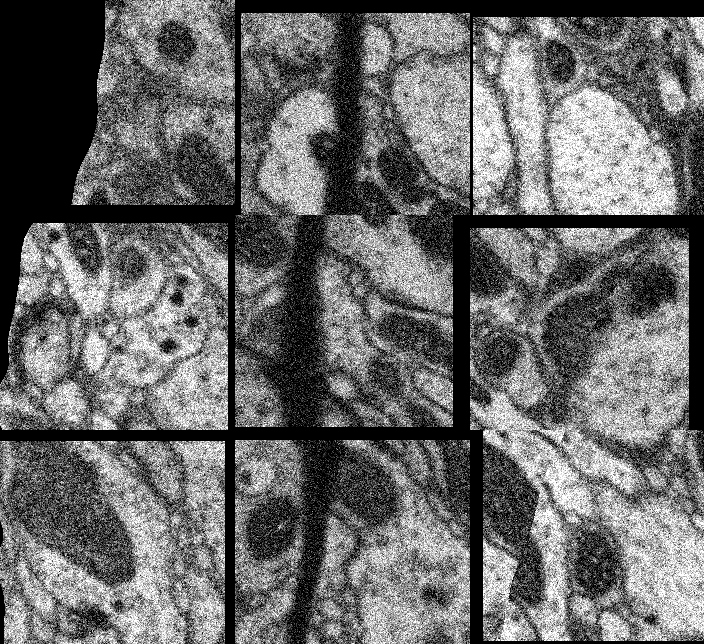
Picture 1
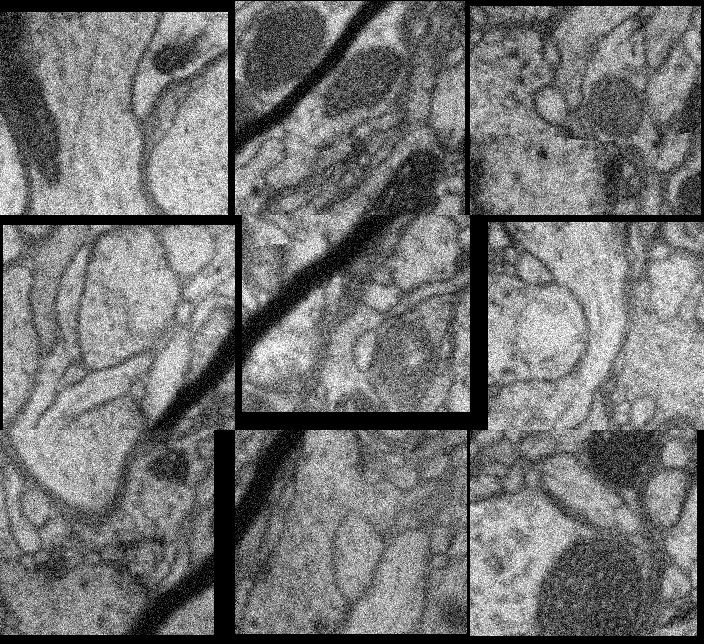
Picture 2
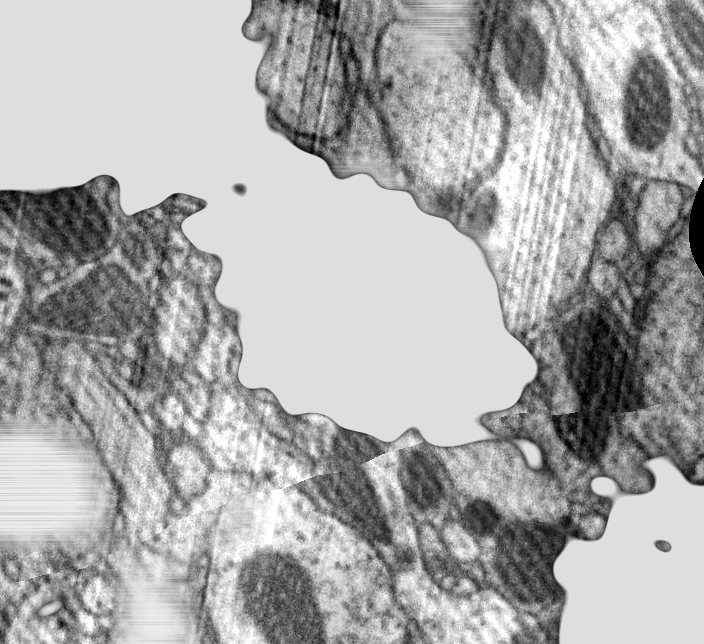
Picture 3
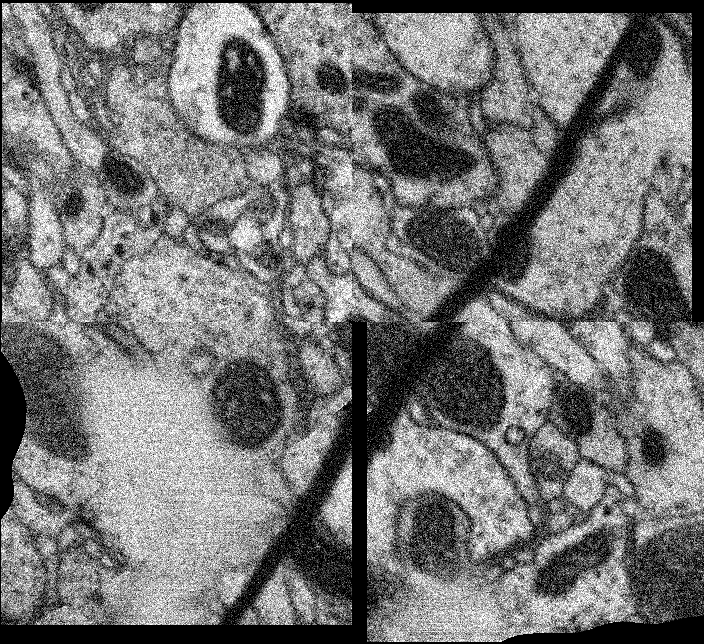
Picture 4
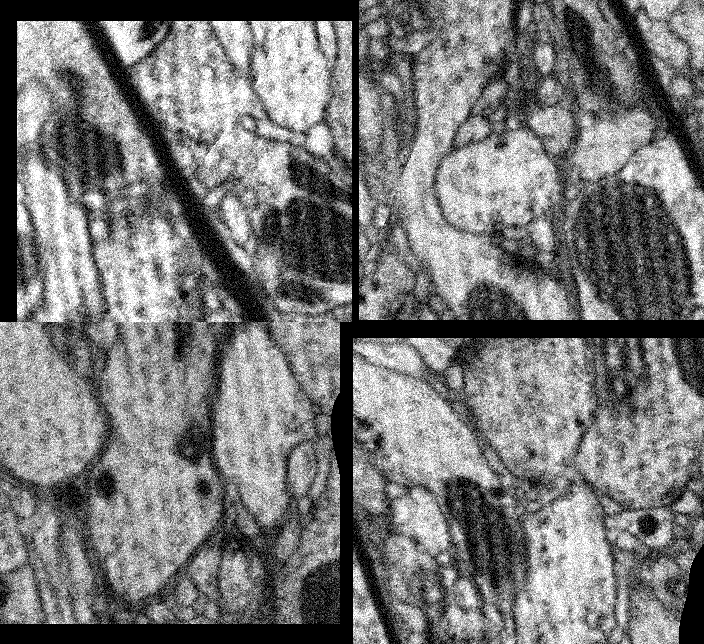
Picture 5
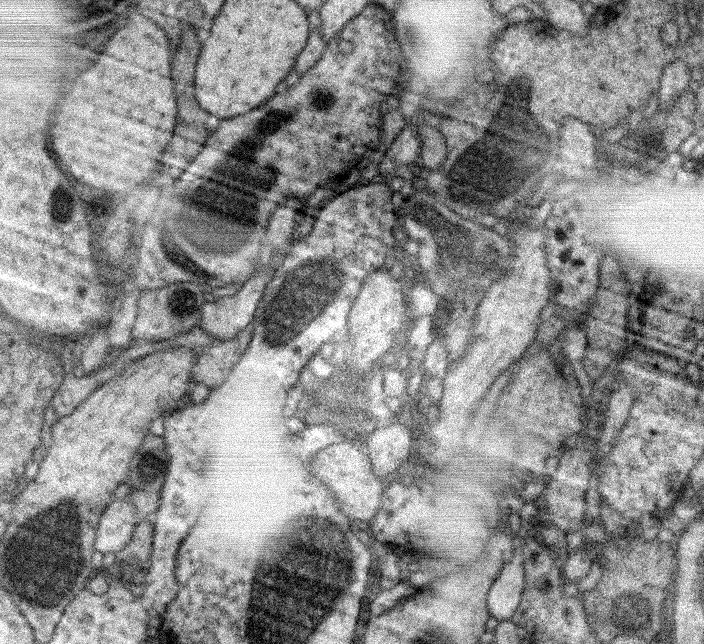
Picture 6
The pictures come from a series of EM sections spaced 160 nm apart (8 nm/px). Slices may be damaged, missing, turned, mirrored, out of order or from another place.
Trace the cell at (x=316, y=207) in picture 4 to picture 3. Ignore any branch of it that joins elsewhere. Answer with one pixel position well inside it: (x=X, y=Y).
(x=180, y=320)

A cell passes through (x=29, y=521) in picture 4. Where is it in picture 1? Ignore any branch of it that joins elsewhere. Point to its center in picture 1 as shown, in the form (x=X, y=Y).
(x=39, y=601)

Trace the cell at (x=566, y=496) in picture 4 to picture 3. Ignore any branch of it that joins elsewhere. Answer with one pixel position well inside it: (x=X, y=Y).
(x=460, y=546)

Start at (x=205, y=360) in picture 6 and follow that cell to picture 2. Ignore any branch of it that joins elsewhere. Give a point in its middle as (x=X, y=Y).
(x=298, y=166)

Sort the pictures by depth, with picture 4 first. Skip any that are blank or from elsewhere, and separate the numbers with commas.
4, 1, 3, 6, 5, 2

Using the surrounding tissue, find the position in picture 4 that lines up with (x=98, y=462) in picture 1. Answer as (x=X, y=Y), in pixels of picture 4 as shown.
(x=71, y=351)

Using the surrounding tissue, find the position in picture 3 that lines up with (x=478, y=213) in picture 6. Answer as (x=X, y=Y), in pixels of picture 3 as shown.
(x=82, y=253)

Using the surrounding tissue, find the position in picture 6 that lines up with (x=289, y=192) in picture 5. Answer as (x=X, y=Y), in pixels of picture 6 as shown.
(x=243, y=168)

